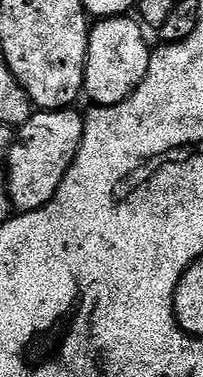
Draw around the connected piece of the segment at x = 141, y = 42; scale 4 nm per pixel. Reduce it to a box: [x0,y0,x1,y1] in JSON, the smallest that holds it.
[84,16,152,106]

